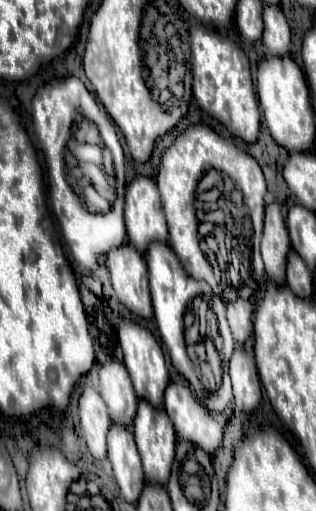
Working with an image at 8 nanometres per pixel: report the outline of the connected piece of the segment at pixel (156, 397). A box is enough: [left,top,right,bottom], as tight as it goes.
[118,318,170,408]

